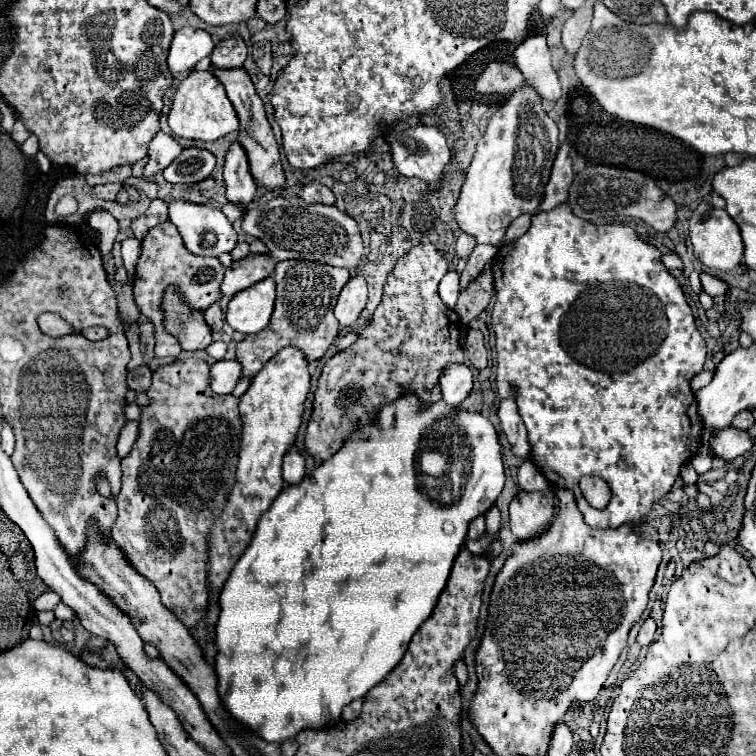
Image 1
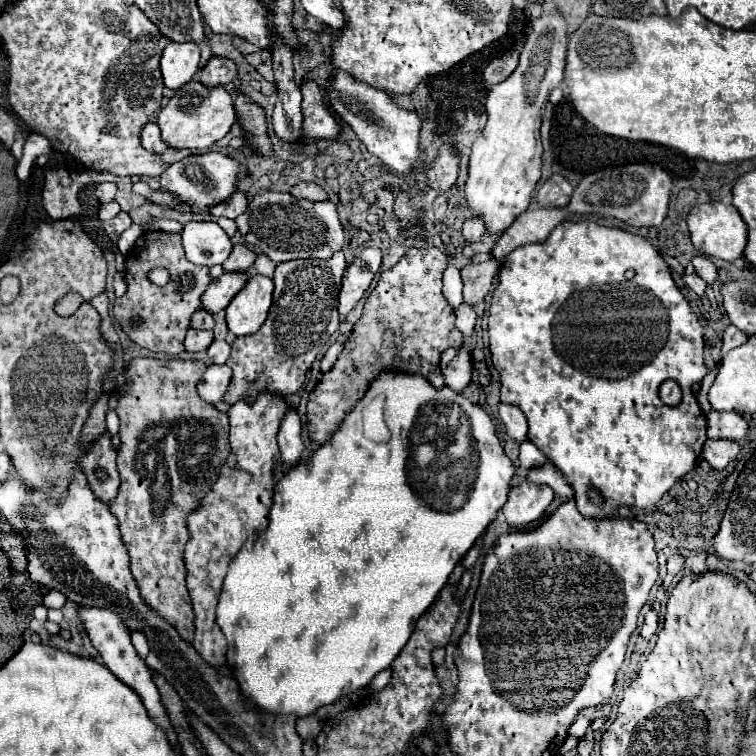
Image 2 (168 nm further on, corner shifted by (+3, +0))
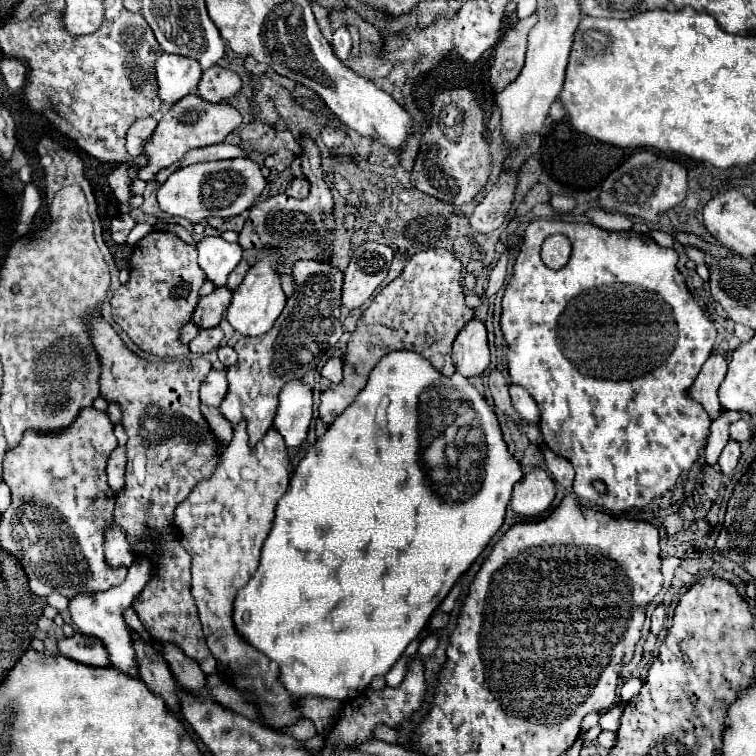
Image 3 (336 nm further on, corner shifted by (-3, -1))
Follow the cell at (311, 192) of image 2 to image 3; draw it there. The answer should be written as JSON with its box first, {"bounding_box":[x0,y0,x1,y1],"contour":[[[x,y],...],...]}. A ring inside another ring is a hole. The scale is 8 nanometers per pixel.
{"bounding_box":[284,179,310,199],"contour":[[[292,179],[284,193],[294,199],[306,199],[310,193],[310,183],[306,179]]]}

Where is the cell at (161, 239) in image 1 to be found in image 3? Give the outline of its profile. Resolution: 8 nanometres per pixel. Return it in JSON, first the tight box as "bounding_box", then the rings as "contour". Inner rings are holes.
{"bounding_box":[110,231,206,359],"contour":[[[152,231],[134,247],[130,257],[130,279],[118,287],[110,303],[112,319],[142,351],[162,359],[178,359],[190,353],[188,345],[178,341],[178,331],[190,321],[190,313],[200,299],[198,291],[206,281],[196,257],[196,247],[186,245],[170,231]]]}

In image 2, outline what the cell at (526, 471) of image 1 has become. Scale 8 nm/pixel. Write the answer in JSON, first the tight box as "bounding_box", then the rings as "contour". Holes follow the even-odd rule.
{"bounding_box":[526,462,574,498],"contour":[[[546,462],[540,468],[528,470],[526,480],[528,482],[544,482],[544,484],[548,484],[551,488],[554,488],[555,494],[562,496],[562,498],[572,498],[574,496],[574,491],[570,488],[570,484],[568,484],[566,478],[550,462]]]}

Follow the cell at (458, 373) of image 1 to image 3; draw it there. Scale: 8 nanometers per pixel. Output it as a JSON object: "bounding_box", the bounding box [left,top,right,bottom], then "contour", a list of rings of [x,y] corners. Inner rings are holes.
{"bounding_box":[452,317,490,377],"contour":[[[472,317],[454,341],[452,361],[456,371],[464,377],[480,375],[490,363],[490,349],[488,349],[488,331],[482,319]]]}

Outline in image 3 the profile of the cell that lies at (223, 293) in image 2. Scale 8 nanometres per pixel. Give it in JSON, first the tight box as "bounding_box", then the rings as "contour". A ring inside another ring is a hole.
{"bounding_box":[192,287,232,329],"contour":[[[226,287],[214,289],[210,295],[202,297],[192,313],[192,323],[198,329],[212,329],[220,323],[226,307],[230,305],[232,299],[232,291]]]}

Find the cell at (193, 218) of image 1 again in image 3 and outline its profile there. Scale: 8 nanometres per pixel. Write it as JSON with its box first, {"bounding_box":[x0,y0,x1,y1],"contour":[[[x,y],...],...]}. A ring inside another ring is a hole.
{"bounding_box":[198,237,242,287],"contour":[[[204,237],[198,243],[198,265],[206,273],[206,279],[214,283],[214,287],[224,287],[228,275],[234,271],[234,267],[242,259],[242,249],[236,243],[228,243],[222,237]]]}

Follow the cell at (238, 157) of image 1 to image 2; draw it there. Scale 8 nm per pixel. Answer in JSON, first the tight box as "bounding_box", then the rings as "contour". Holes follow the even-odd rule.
{"bounding_box":[210,188,248,220],"contour":[[[238,188],[228,200],[224,200],[224,202],[212,206],[212,208],[210,208],[210,214],[214,214],[214,216],[226,216],[226,218],[232,218],[232,220],[234,220],[236,216],[240,216],[240,214],[246,210],[246,206],[248,206],[248,198],[246,198],[246,194]]]}

